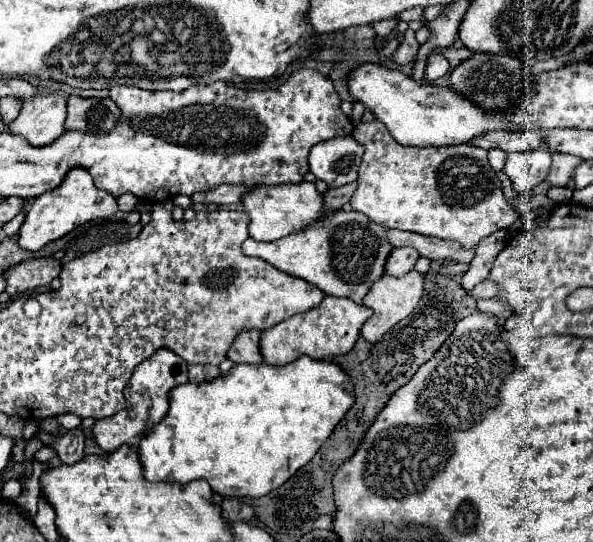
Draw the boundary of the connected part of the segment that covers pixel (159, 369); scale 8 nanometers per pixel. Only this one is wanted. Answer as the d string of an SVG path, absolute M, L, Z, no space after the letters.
M168 348L154 352L148 360L144 360L142 364L138 364L134 368L132 378L130 378L128 386L124 388L124 396L128 402L126 408L110 418L96 420L96 424L92 426L98 446L106 452L114 452L122 444L136 448L140 444L140 438L144 436L144 432L150 428L150 408L152 408L152 422L160 422L160 418L168 410L168 392L174 386L184 384L184 382L188 382L188 364Z

